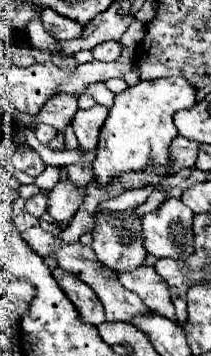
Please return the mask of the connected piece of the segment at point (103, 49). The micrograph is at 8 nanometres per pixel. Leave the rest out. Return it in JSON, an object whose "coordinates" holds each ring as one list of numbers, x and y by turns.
{"coordinates":[[113,40,113,42,103,42,103,44,99,44,99,46,97,46,95,50,91,50,91,52,93,52,93,58,95,58,95,60,111,62,111,60,117,60,117,58,121,56,121,50,123,50,121,42]]}

